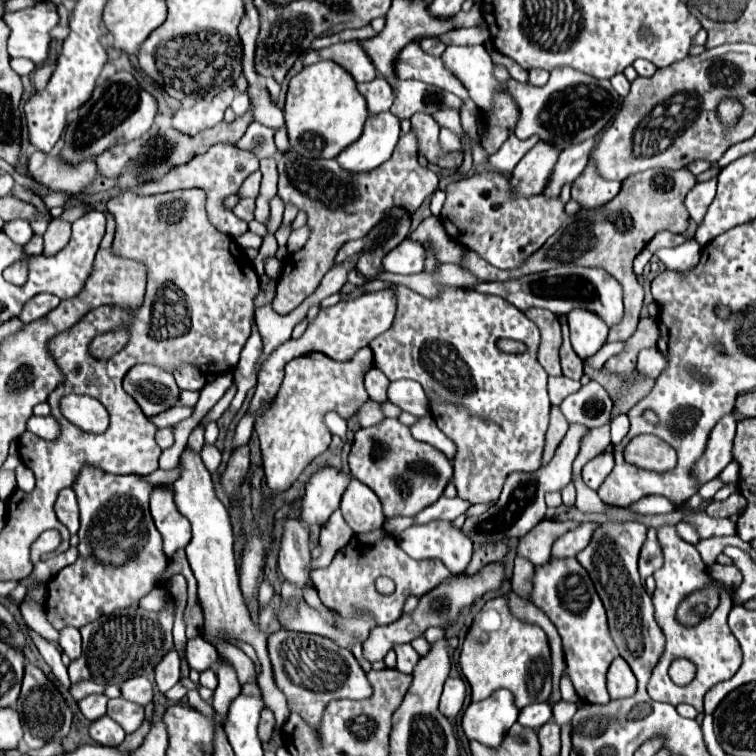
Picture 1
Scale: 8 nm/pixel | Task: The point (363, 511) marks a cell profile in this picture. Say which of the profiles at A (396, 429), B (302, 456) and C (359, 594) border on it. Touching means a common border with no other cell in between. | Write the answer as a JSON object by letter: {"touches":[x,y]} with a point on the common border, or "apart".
{"A":{"touches":[375,494]},"B":"apart","C":{"touches":[368,532]}}

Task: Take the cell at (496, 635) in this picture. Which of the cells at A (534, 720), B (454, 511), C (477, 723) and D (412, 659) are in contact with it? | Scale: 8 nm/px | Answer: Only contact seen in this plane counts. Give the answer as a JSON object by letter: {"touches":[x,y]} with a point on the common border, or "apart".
{"A":{"touches":[534,702]},"B":"apart","C":{"touches":[498,689]},"D":"apart"}

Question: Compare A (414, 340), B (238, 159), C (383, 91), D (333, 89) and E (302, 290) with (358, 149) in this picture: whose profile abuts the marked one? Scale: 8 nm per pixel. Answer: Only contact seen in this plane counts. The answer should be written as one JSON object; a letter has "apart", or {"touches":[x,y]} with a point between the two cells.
{"A":"apart","B":"apart","C":{"touches":[380,111]},"D":{"touches":[355,140]},"E":{"touches":[372,169]}}

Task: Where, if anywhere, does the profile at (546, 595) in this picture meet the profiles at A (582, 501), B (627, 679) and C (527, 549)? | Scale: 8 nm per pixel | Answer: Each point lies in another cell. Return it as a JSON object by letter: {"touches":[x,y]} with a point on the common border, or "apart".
{"A":"apart","B":{"touches":[606,677]},"C":{"touches":[543,564]}}

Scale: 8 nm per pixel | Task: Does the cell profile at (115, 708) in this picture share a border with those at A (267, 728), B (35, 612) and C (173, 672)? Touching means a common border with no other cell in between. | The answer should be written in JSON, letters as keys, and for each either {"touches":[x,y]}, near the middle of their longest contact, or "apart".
{"A":"apart","B":"apart","C":"apart"}

